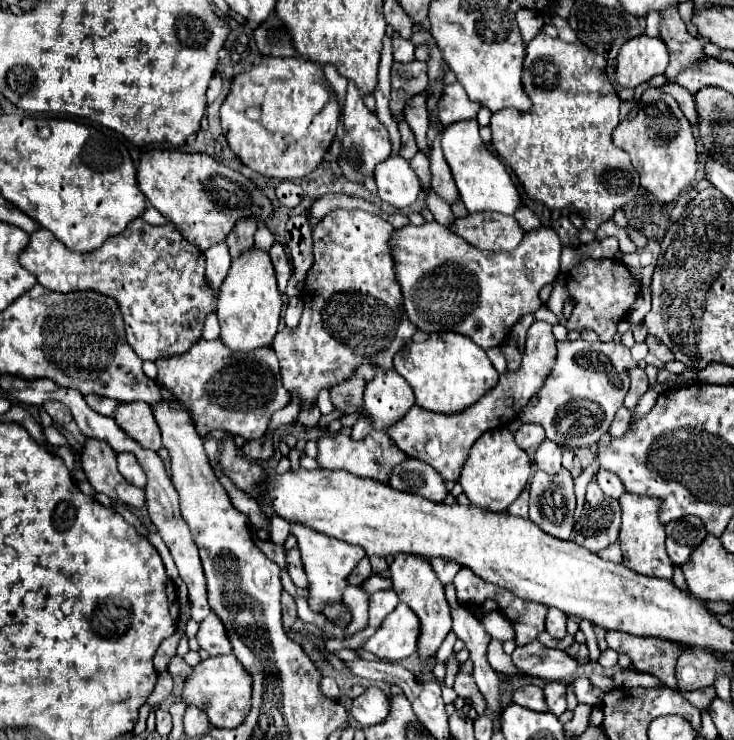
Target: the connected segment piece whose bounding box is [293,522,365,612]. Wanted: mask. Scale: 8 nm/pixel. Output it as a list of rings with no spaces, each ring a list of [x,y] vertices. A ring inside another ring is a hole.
[[[293,522],[293,536],[299,542],[305,574],[309,580],[309,606],[313,612],[321,612],[325,602],[339,602],[341,594],[347,586],[349,572],[359,564],[359,560],[365,556],[361,546],[349,546],[347,542],[341,542],[337,538],[329,538],[325,534],[317,534],[317,530],[309,530],[309,526],[301,526],[299,522]]]

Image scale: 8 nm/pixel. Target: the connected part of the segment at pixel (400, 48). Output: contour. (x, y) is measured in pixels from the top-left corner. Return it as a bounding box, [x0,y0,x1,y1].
[391,34,415,62]

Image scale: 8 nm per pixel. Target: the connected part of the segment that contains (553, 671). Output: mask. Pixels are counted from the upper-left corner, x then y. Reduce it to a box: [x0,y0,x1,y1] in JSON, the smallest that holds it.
[511,640,579,682]

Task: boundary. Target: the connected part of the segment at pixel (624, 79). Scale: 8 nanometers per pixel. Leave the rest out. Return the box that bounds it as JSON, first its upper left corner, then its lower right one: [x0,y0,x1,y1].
[615,34,669,88]

